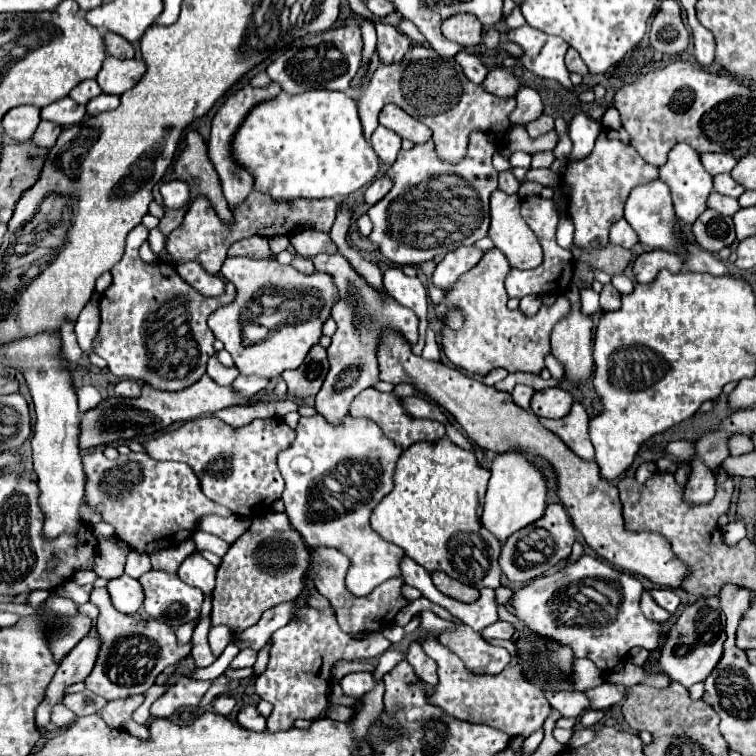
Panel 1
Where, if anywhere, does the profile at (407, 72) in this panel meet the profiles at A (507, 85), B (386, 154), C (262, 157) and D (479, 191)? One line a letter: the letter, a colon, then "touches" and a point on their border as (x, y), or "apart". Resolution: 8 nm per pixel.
A: touches (494, 93)
B: touches (373, 131)
C: touches (360, 121)
D: touches (465, 151)

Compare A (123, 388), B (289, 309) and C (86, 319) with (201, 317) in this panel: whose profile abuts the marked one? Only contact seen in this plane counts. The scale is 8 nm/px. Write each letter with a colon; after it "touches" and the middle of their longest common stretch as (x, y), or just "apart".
A: touches (130, 379)
B: touches (221, 307)
C: touches (99, 320)

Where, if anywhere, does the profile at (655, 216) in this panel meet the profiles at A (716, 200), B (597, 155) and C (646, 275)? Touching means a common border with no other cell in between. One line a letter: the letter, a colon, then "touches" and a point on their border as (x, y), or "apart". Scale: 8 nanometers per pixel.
A: apart
B: touches (630, 192)
C: touches (669, 251)

